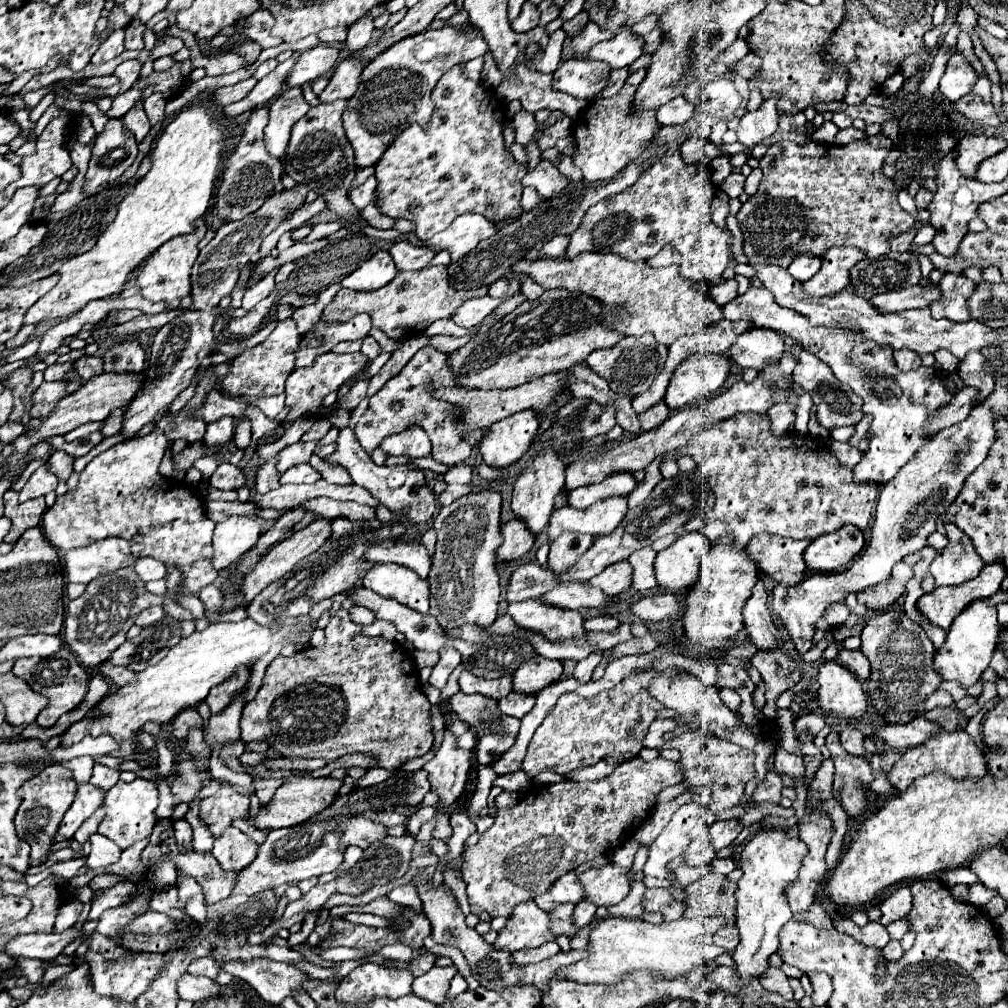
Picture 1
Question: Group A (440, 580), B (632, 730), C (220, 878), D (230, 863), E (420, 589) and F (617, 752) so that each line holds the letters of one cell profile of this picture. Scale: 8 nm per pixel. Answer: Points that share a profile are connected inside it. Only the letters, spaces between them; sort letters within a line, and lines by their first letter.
A
B F
C
D
E

